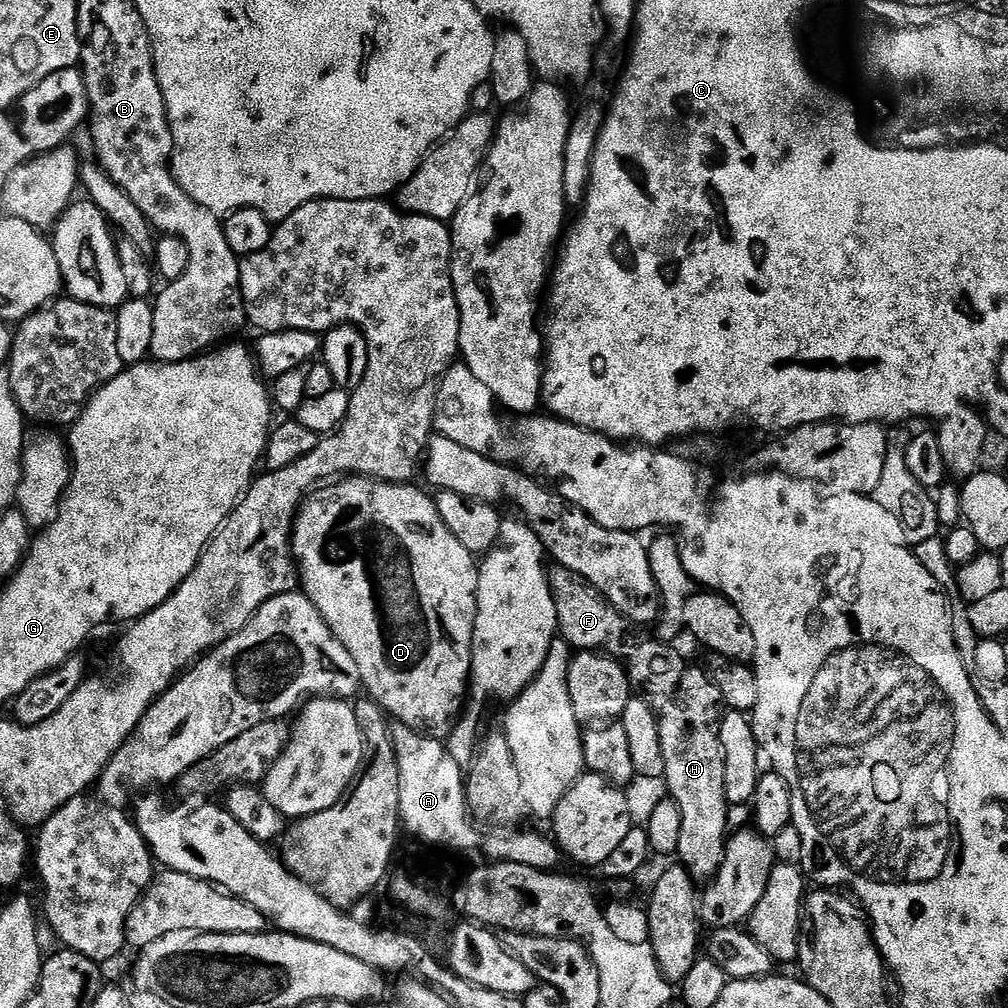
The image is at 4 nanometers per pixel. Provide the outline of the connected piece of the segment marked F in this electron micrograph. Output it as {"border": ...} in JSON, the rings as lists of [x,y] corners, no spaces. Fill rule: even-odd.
{"border":[[[556,566],[548,573],[548,585],[554,598],[554,606],[560,623],[559,635],[568,643],[569,649],[581,652],[605,652],[608,654],[623,653],[624,628],[626,621],[612,603],[590,582],[586,582],[578,574]]]}

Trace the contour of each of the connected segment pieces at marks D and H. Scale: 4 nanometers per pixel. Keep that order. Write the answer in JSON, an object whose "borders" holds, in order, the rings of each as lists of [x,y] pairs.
{"borders":[[[[349,476],[337,479],[327,486],[317,487],[301,504],[296,514],[292,526],[292,558],[296,561],[298,580],[304,595],[310,598],[310,602],[314,602],[320,617],[330,626],[338,642],[342,642],[342,646],[350,650],[350,658],[354,658],[360,671],[361,685],[366,692],[368,688],[367,695],[375,700],[393,721],[406,725],[419,736],[444,742],[452,735],[453,728],[456,727],[465,711],[464,696],[466,700],[466,693],[470,688],[472,635],[476,621],[476,591],[480,569],[474,559],[474,553],[466,550],[466,546],[462,546],[462,542],[458,542],[454,534],[450,534],[450,526],[442,522],[442,514],[438,514],[435,499],[431,495],[427,496],[422,489],[411,488],[412,486],[408,482],[389,482],[367,476]]],[[[683,707],[668,708],[659,713],[662,756],[666,758],[663,783],[668,784],[667,795],[680,806],[682,834],[678,842],[678,860],[697,882],[711,881],[724,861],[728,830],[728,811],[724,783],[726,762],[723,748],[715,739],[701,739],[691,730]]]]}

